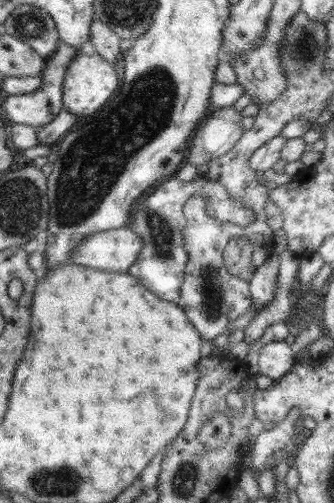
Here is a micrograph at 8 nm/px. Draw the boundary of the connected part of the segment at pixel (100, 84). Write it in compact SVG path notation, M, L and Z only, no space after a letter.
M81 52L74 57L70 67L66 70L63 82L63 109L76 116L90 116L90 114L97 112L114 94L114 90L119 88L118 76L115 68L110 63L103 60L96 52L89 55L83 55Z

